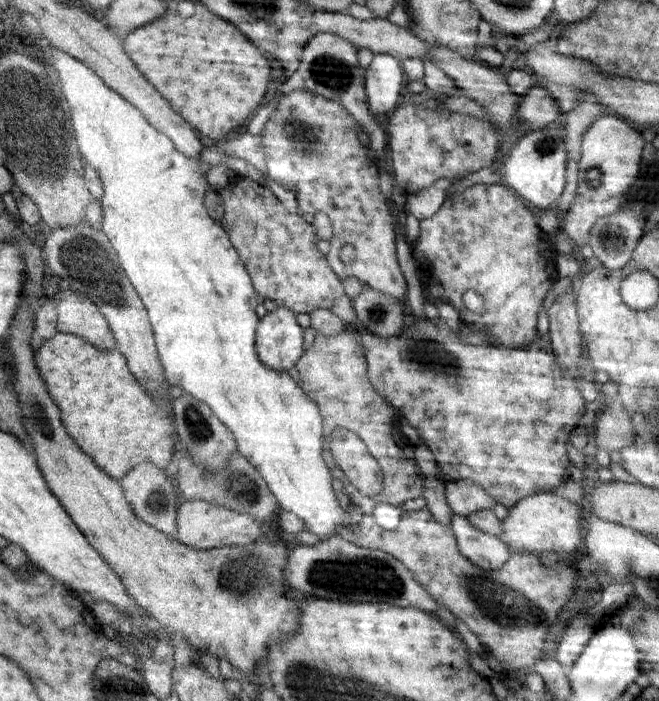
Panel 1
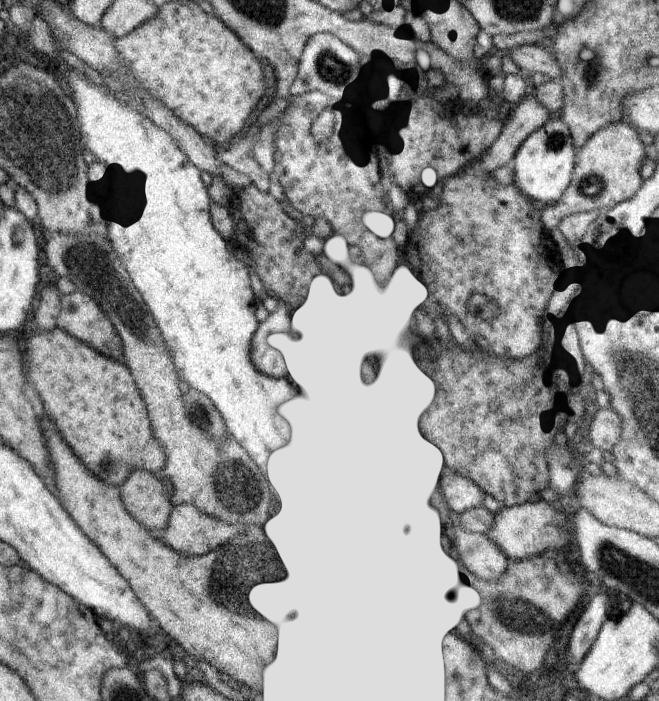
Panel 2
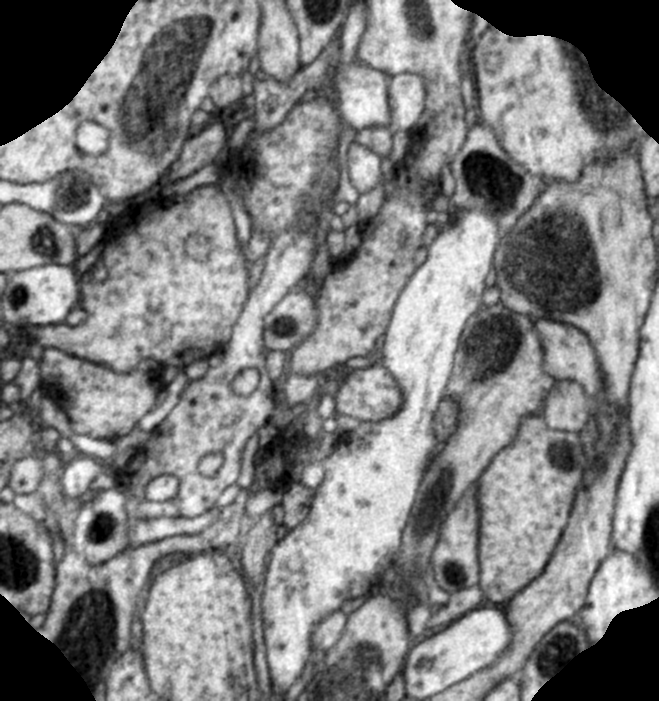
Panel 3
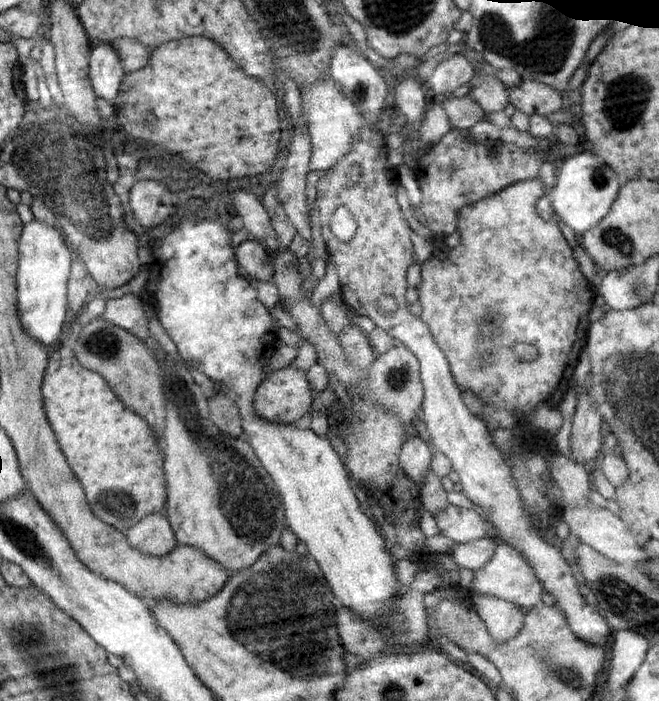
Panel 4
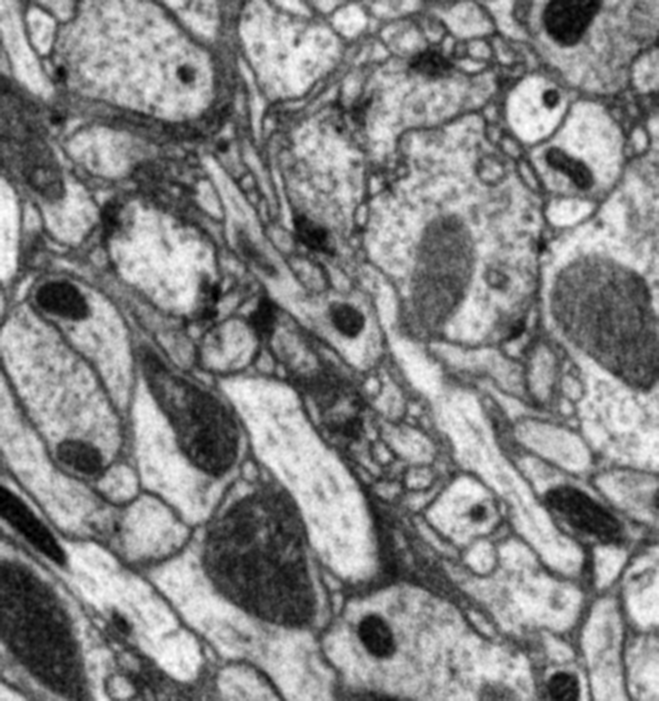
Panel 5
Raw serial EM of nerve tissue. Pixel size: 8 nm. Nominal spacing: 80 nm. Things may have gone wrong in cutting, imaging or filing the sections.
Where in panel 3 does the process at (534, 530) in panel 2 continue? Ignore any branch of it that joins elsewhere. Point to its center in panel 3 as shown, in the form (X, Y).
(363, 100)

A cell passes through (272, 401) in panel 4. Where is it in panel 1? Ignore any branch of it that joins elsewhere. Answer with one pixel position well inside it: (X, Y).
(280, 338)

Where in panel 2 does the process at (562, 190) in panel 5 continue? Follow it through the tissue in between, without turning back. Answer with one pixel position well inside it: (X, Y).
(607, 172)

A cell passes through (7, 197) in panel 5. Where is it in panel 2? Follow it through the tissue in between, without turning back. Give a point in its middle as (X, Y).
(1, 303)

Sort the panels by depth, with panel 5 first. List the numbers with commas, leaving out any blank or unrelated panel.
5, 4, 3, 2, 1

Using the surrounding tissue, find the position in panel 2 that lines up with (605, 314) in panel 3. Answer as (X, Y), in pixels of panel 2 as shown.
(189, 590)

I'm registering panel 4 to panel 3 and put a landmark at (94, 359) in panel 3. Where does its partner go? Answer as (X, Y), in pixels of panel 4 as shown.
(494, 199)

